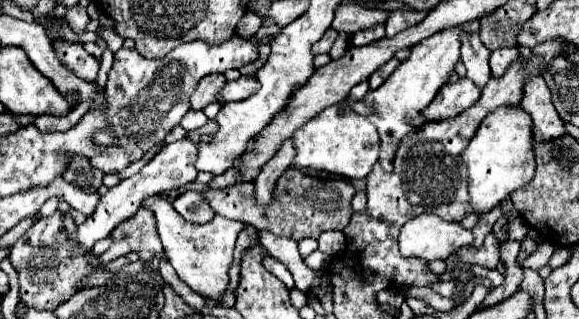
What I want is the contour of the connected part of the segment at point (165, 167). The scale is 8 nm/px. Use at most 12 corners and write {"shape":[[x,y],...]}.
{"shape":[[197,144],[163,146],[135,176],[99,198],[77,228],[93,244],[139,210],[147,196],[197,176]]}

